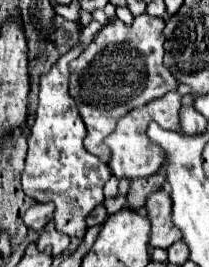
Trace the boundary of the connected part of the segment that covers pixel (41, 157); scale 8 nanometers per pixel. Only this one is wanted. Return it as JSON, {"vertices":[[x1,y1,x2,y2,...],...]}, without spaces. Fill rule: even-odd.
{"vertices":[[91,22,81,32,81,44,71,48,59,62,41,76,39,84,39,106,35,112,35,124,27,148,25,170,21,174,23,192,37,202,53,202,55,204,55,228,67,236,85,236,85,218,87,214,103,202,103,184,111,178,111,170,97,156,89,154,83,148,85,124,77,112,75,100,67,92,69,84,69,62,81,54,81,50,93,40,93,36,103,28,99,22]]}

